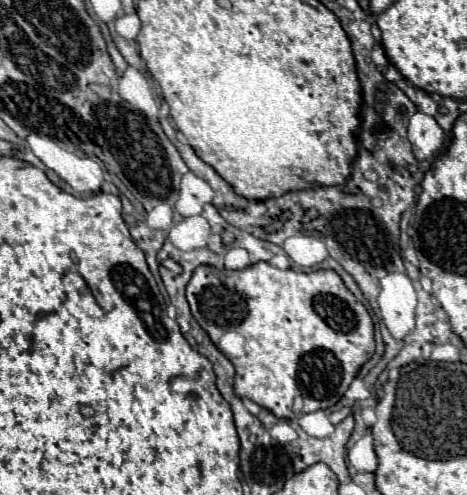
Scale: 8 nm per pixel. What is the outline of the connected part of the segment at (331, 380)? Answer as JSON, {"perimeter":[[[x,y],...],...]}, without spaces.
{"perimeter":[[[275,254],[268,262],[260,261],[244,270],[216,270],[212,266],[198,266],[194,270],[194,276],[192,280],[188,282],[186,286],[186,298],[188,298],[188,304],[190,304],[190,310],[192,310],[192,316],[196,318],[196,322],[202,326],[202,330],[206,330],[206,334],[210,336],[210,340],[214,344],[218,344],[220,336],[228,330],[232,332],[240,332],[244,338],[246,338],[246,356],[242,358],[242,364],[234,364],[236,368],[236,378],[234,378],[234,392],[238,398],[248,398],[252,402],[256,402],[258,406],[270,410],[272,414],[276,414],[278,418],[286,418],[286,420],[292,420],[294,418],[294,412],[292,412],[292,402],[296,396],[302,396],[304,398],[304,408],[302,408],[302,414],[308,414],[308,412],[314,412],[314,410],[328,410],[330,406],[334,406],[346,392],[346,388],[350,386],[350,382],[356,378],[358,370],[362,368],[364,362],[368,362],[374,354],[374,324],[372,324],[372,318],[368,314],[368,310],[364,308],[362,302],[358,302],[354,298],[354,294],[344,286],[342,278],[334,270],[312,270],[310,272],[302,272],[295,270],[291,267],[291,261],[286,254],[284,259],[279,259],[279,254]]]}

